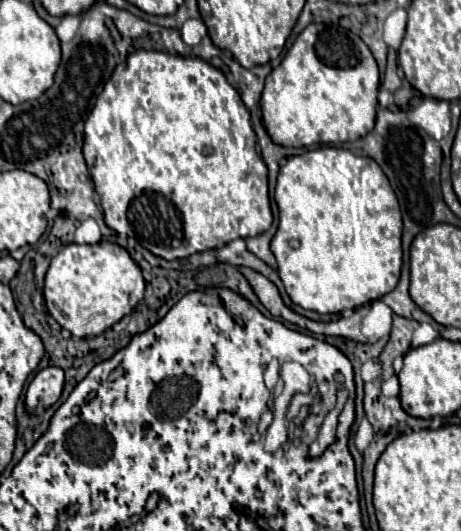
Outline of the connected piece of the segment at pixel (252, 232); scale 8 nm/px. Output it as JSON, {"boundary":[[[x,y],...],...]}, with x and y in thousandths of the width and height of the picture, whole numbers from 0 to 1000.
{"boundary":[[[341,94],[289,98],[267,121],[258,121],[249,128],[249,136],[232,151],[223,173],[210,181],[206,203],[197,207],[197,215],[184,230],[180,294],[184,294],[189,316],[197,320],[206,362],[219,369],[228,422],[241,433],[249,433],[254,441],[275,441],[275,444],[293,448],[310,467],[319,467],[328,478],[336,478],[354,490],[406,486],[423,475],[445,475],[453,467],[497,460],[501,452],[514,452],[514,448],[562,444],[575,433],[584,433],[584,426],[592,418],[588,388],[584,388],[584,362],[579,362],[579,313],[566,301],[566,294],[557,290],[557,260],[553,260],[553,249],[544,237],[540,207],[531,203],[518,173],[492,154],[488,139],[436,109],[393,109],[393,105],[375,105],[375,102],[358,102],[358,98],[341,98]]]}

